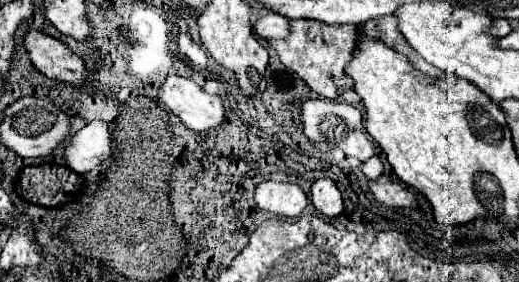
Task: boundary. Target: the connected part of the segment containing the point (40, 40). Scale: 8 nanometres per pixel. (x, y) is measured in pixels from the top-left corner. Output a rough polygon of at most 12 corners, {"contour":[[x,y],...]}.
{"contour":[[40,31],[24,37],[32,65],[70,85],[86,83],[86,63]]}

